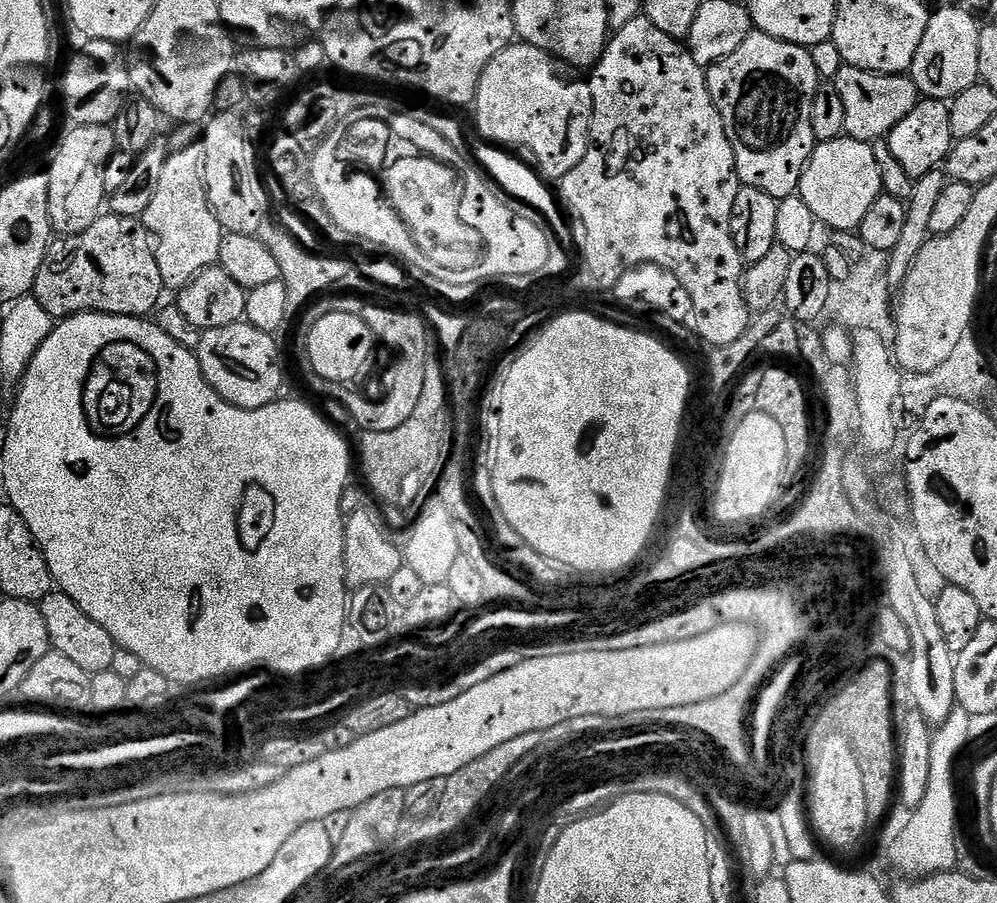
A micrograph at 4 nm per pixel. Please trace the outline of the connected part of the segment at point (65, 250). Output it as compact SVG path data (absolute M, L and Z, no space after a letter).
M101 214L94 226L82 230L82 234L53 239L46 250L42 270L38 270L38 278L34 282L32 292L42 310L46 310L46 314L53 318L67 318L83 312L144 318L157 311L161 303L160 295L165 295L166 289L162 282L162 273L158 271L154 241L143 223L135 216Z

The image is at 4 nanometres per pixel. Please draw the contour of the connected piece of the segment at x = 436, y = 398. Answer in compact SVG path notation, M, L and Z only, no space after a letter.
M432 354L428 357L422 399L419 400L418 406L414 409L414 414L410 414L410 418L406 418L406 426L410 428L410 434L412 434L412 446L408 448L404 444L404 450L402 450L402 426L398 426L398 431L400 431L400 444L398 446L396 446L394 430L386 430L385 432L365 430L360 436L360 468L364 471L364 480L368 483L369 490L376 495L377 502L375 501L375 503L382 509L385 521L393 529L395 529L394 527L400 528L403 524L405 526L411 525L416 517L425 511L428 501L433 499L435 492L432 491L435 490L436 483L441 483L444 480L444 471L448 465L448 459L452 456L454 421L448 394L448 381L439 355Z

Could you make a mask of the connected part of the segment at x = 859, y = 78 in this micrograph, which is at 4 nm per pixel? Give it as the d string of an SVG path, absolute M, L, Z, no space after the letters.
M846 66L838 70L834 83L846 109L844 131L853 140L873 142L885 139L894 130L894 126L898 126L898 122L902 122L902 118L906 118L906 114L910 114L910 110L914 110L914 106L922 99L908 74L891 76Z

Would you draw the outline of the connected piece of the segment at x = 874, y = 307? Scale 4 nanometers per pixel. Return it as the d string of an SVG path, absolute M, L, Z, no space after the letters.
M869 252L862 262L853 264L846 282L833 283L826 313L829 321L849 330L874 330L888 334L894 328L894 289L888 281L888 253Z

